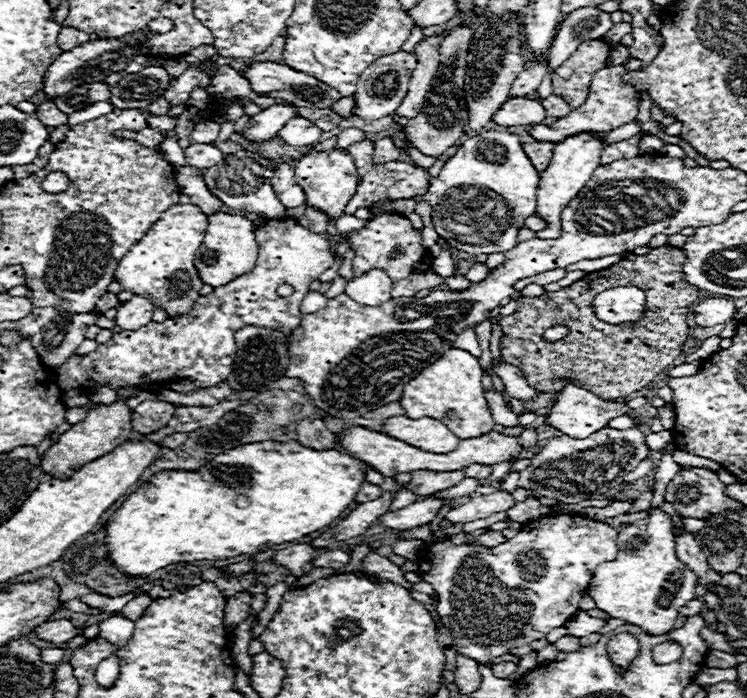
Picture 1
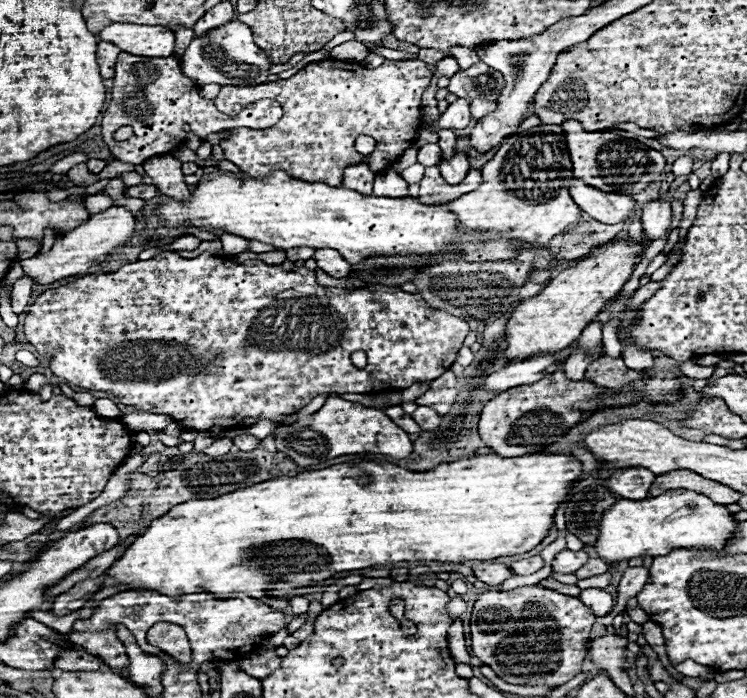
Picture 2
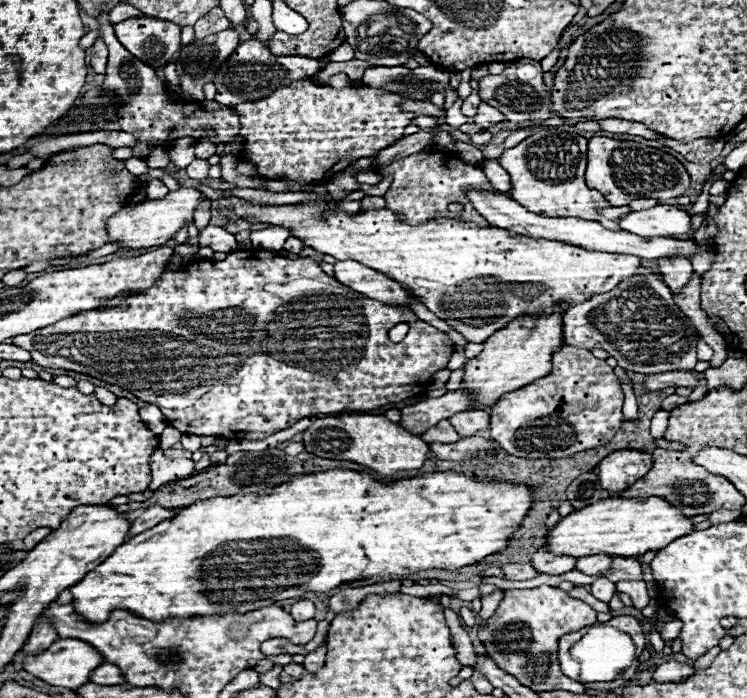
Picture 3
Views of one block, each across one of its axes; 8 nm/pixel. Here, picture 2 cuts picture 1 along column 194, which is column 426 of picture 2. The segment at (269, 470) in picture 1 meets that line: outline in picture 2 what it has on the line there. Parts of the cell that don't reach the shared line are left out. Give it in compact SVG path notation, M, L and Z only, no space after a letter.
M536 452L534 456L518 456L518 458L502 458L498 454L476 454L470 458L460 458L456 462L438 464L428 472L410 472L390 462L372 462L372 484L360 486L356 478L344 478L344 464L336 464L324 470L302 472L296 476L280 476L274 480L266 480L242 490L234 490L222 494L212 500L190 500L184 504L174 506L168 514L154 520L150 528L134 540L134 544L124 552L124 556L112 564L108 576L118 580L120 584L128 584L132 590L156 590L166 596L184 596L184 594L198 594L210 592L216 598L234 598L236 592L244 592L254 598L262 598L266 590L278 588L302 588L312 586L320 580L330 578L334 572L344 570L362 570L376 564L392 564L392 562L416 562L416 560L438 560L438 562L468 562L468 560L494 560L500 556L514 556L524 554L536 548L550 532L554 514L560 504L568 496L568 488L576 482L582 474L582 462L570 454L544 454Z

